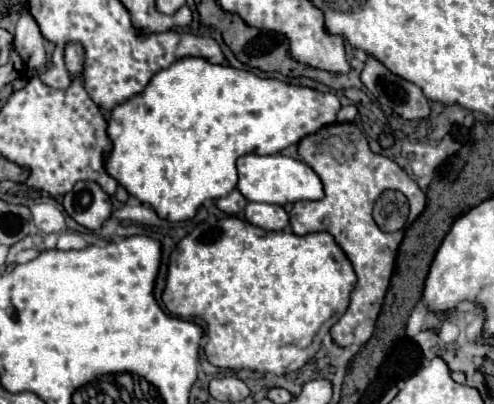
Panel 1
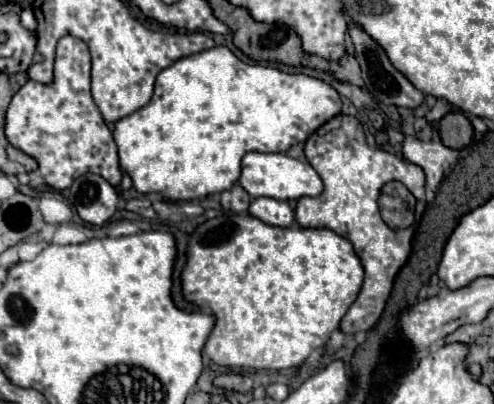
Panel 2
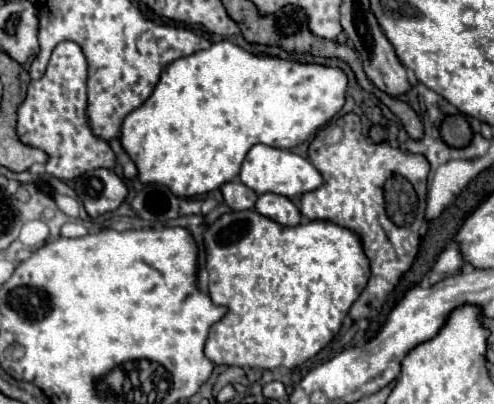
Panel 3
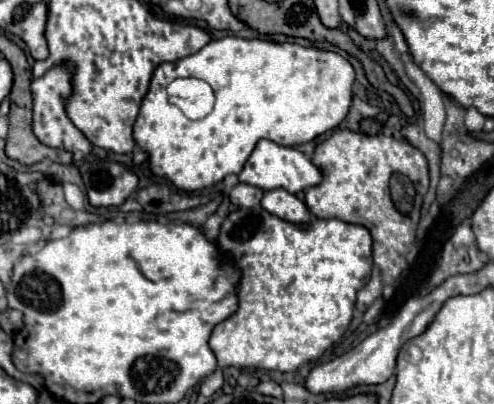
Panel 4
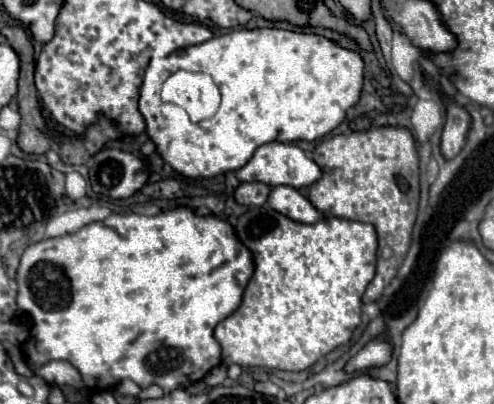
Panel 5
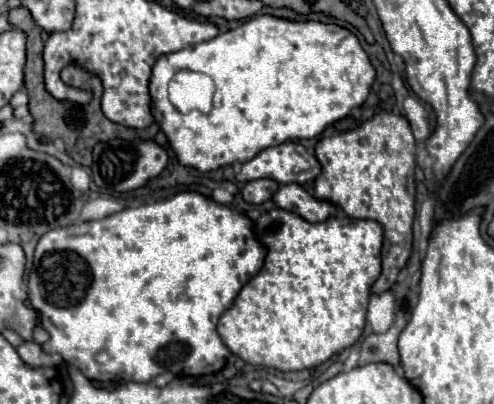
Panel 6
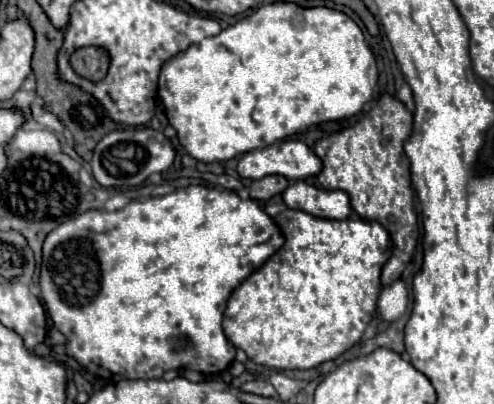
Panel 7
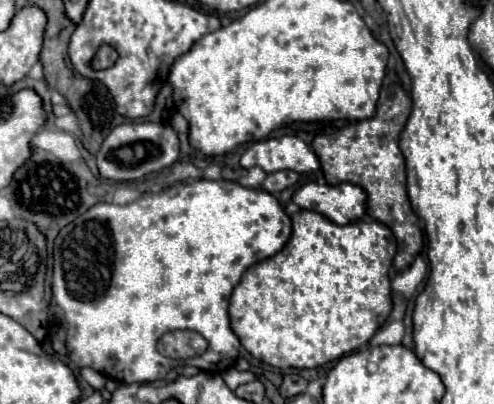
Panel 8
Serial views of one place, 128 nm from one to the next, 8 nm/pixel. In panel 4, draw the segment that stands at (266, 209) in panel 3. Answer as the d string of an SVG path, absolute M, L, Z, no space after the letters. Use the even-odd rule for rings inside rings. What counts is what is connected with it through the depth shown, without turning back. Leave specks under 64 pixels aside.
M286 190L266 192L262 198L262 208L292 224L304 224L310 220L310 212L308 212L306 204L300 202L294 194L286 192Z

